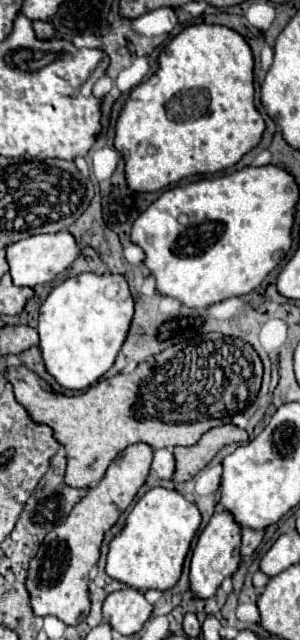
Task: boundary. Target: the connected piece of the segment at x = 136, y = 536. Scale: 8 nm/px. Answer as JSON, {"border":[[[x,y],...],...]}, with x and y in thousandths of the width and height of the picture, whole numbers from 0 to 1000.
{"border":[[[510,761],[437,795],[410,830],[370,845],[357,864],[357,898],[417,914],[490,920],[570,920],[610,892],[637,845],[670,820],[670,798],[597,767]]]}

